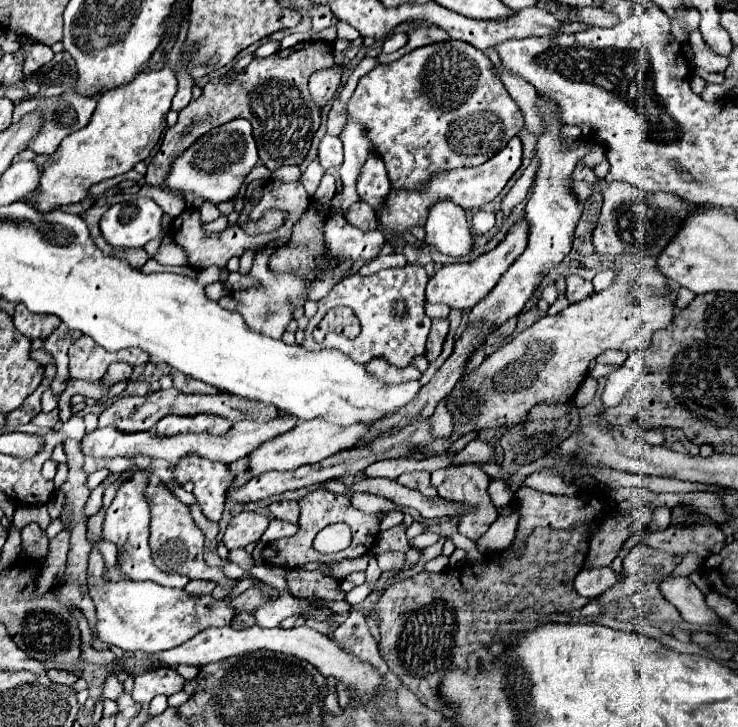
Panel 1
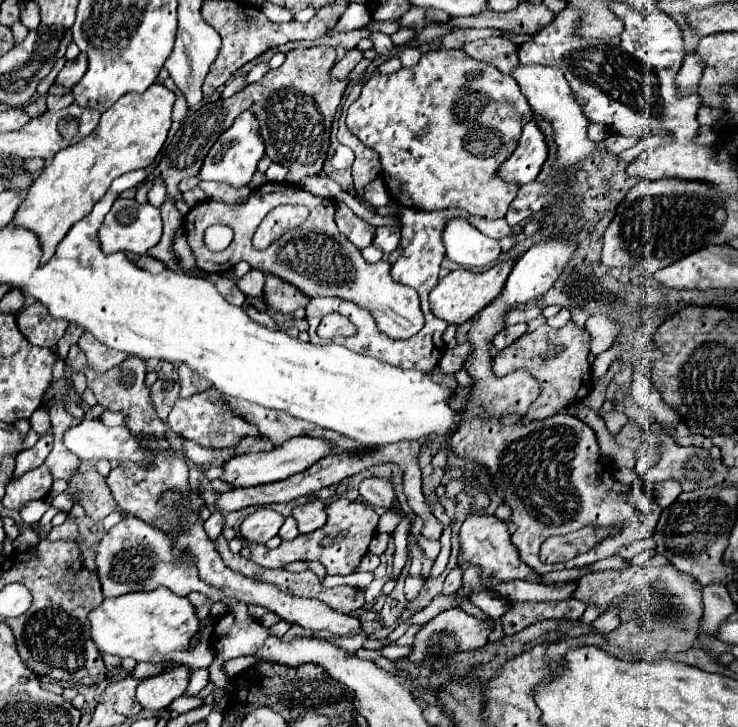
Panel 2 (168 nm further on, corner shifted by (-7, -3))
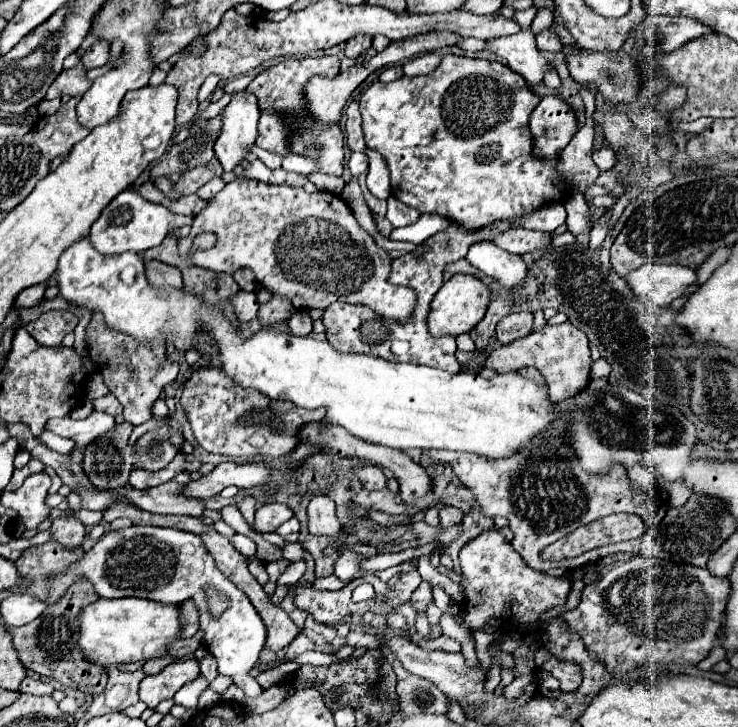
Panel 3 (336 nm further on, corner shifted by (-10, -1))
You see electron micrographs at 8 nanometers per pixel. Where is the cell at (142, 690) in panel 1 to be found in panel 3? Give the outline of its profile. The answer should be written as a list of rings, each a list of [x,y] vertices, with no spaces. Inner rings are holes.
[[[196,659],[176,661],[168,665],[164,671],[160,671],[158,675],[148,675],[140,683],[140,699],[150,709],[156,709],[160,701],[172,699],[180,687],[194,681],[198,675],[200,675],[200,663]]]

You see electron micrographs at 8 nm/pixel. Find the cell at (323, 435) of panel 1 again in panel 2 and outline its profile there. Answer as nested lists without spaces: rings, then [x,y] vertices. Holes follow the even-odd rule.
[[[291,437],[279,447],[273,447],[271,451],[261,451],[261,453],[245,453],[239,457],[229,459],[223,463],[223,481],[235,485],[235,487],[255,487],[255,485],[265,485],[265,483],[275,483],[281,479],[287,479],[291,475],[303,473],[309,469],[313,463],[317,463],[321,457],[329,455],[333,451],[333,443],[327,439],[317,439],[317,437]]]

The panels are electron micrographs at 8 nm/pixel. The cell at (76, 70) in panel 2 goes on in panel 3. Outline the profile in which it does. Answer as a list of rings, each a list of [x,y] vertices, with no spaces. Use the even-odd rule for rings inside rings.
[[[96,41],[90,49],[86,49],[86,53],[82,55],[82,61],[88,69],[92,67],[104,67],[110,59],[110,41]]]

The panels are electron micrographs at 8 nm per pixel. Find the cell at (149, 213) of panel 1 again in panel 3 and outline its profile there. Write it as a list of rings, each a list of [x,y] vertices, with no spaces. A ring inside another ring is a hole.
[[[122,191],[118,197],[110,201],[110,205],[102,211],[102,215],[94,221],[88,241],[102,255],[120,255],[126,251],[142,253],[150,247],[162,243],[162,239],[170,233],[170,229],[178,229],[182,225],[190,225],[192,217],[176,215],[162,205],[150,203],[140,197],[136,191]]]

